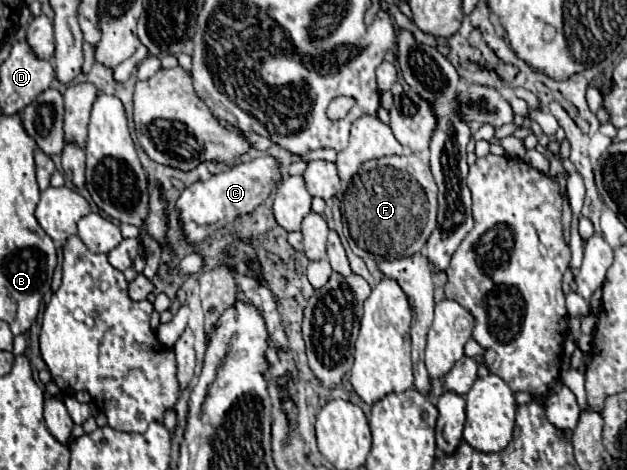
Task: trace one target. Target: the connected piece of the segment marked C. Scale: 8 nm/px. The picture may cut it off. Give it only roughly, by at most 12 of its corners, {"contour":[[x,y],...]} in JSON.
{"contour":[[272,156],[186,186],[188,244],[250,214],[282,170]]}

